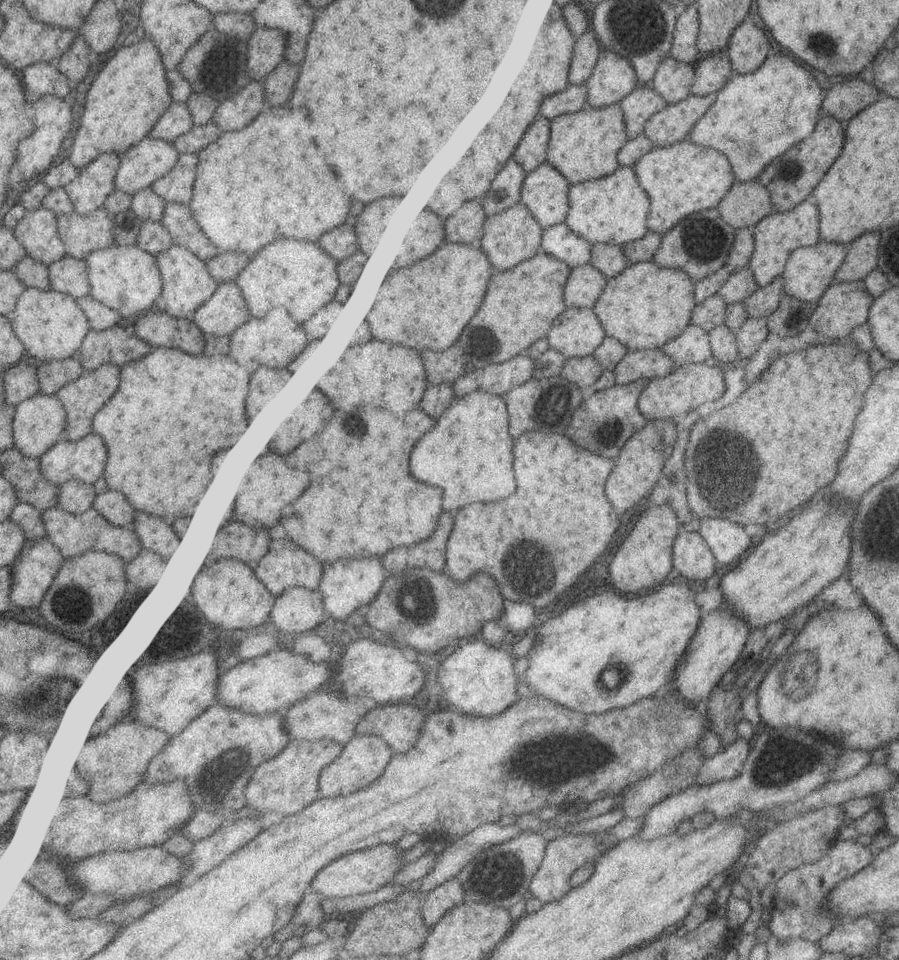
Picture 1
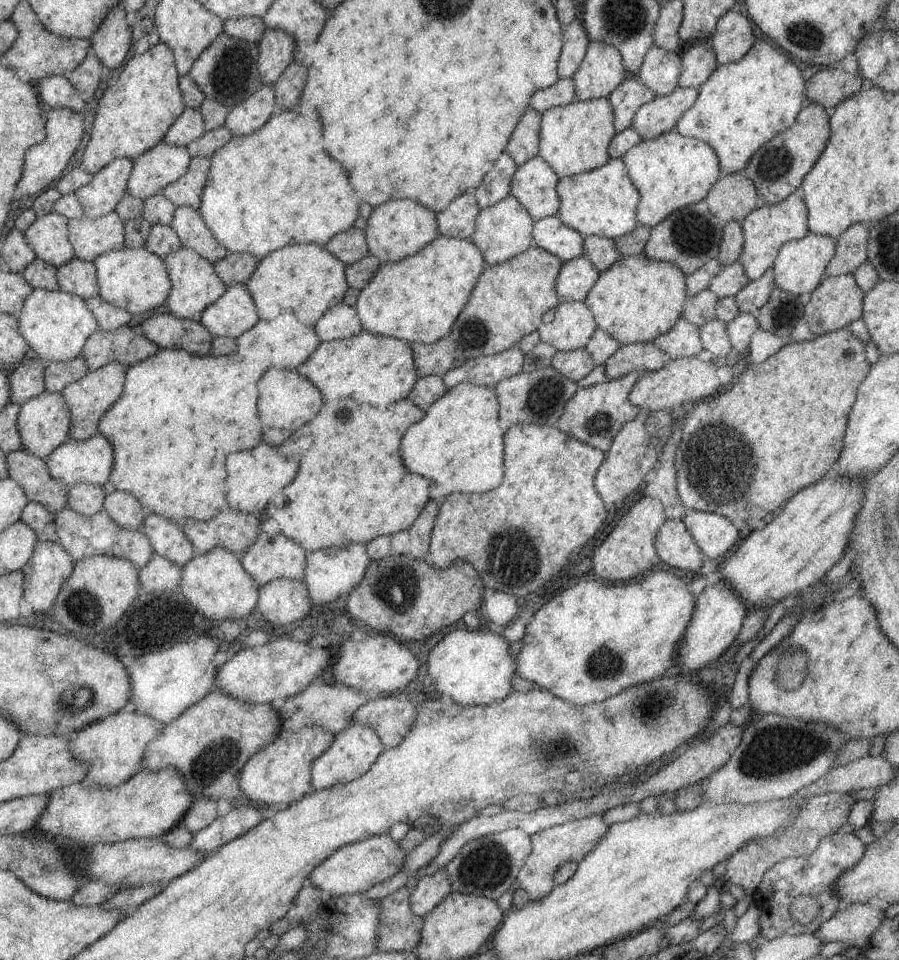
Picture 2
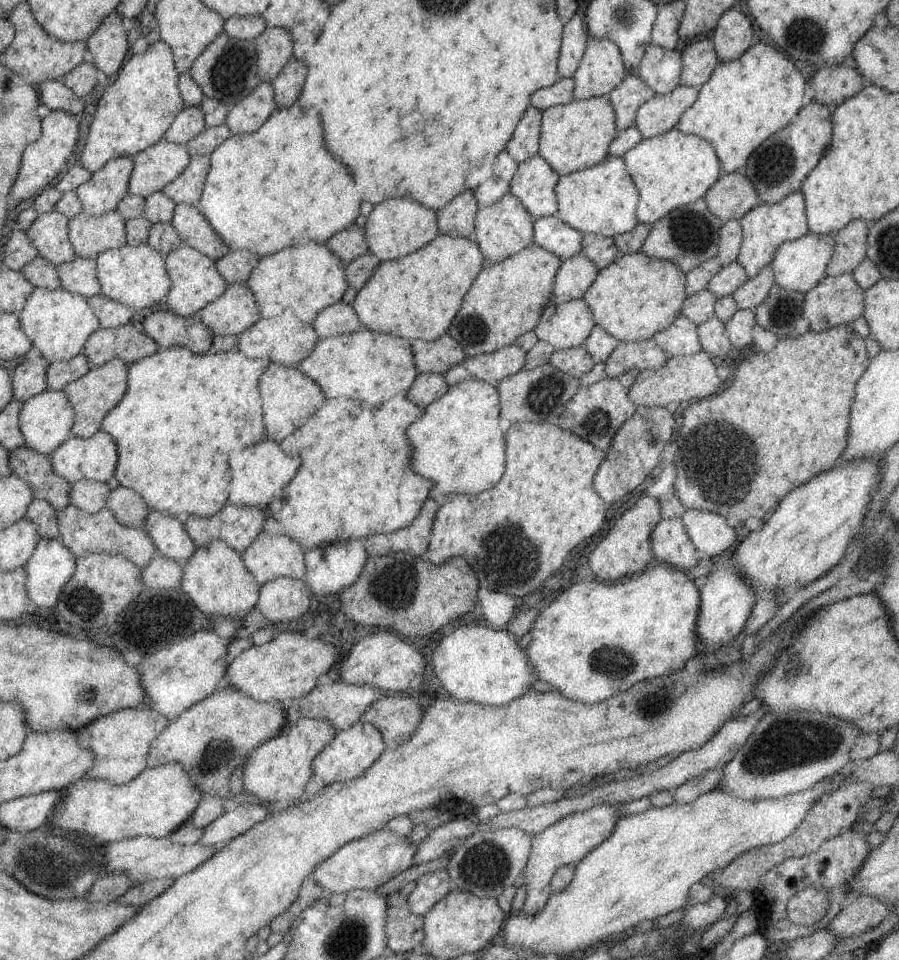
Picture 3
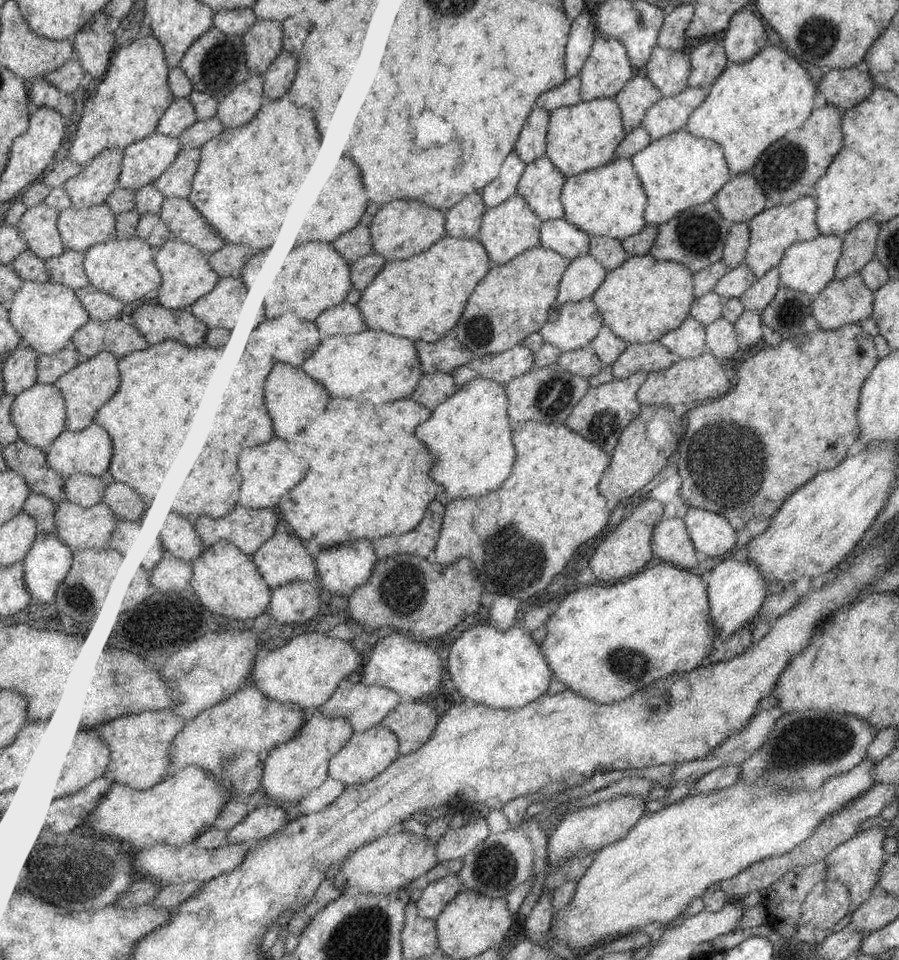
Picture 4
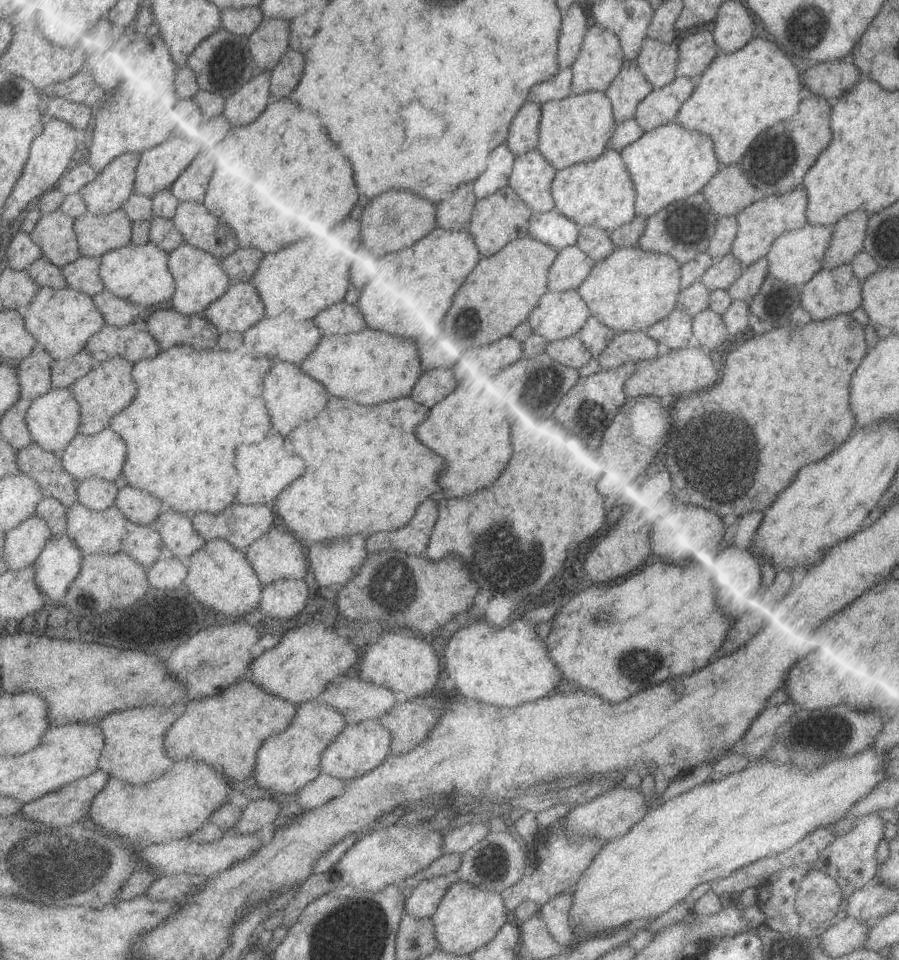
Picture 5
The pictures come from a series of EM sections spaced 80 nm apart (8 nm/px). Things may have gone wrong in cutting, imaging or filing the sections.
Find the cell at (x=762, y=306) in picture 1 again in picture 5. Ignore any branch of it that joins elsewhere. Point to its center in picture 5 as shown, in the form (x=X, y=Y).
(x=746, y=288)

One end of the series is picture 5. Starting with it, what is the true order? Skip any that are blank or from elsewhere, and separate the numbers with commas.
5, 4, 3, 2, 1

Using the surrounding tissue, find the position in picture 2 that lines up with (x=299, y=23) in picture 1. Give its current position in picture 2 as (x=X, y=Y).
(x=308, y=28)

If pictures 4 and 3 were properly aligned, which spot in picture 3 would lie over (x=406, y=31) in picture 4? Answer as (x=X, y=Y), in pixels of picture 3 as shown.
(x=398, y=27)

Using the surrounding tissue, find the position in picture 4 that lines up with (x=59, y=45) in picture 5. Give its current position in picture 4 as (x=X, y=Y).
(x=43, y=38)

